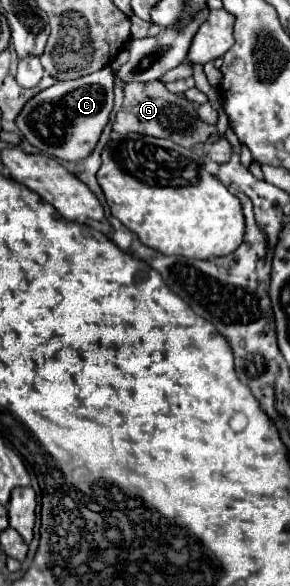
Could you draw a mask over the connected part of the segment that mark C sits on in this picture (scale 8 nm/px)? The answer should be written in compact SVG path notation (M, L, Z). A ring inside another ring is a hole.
M104 67L100 73L90 73L88 77L80 77L76 81L54 83L26 101L20 115L16 117L16 125L24 139L38 151L62 161L80 161L92 153L104 125L108 123L114 103L112 87L112 67Z

